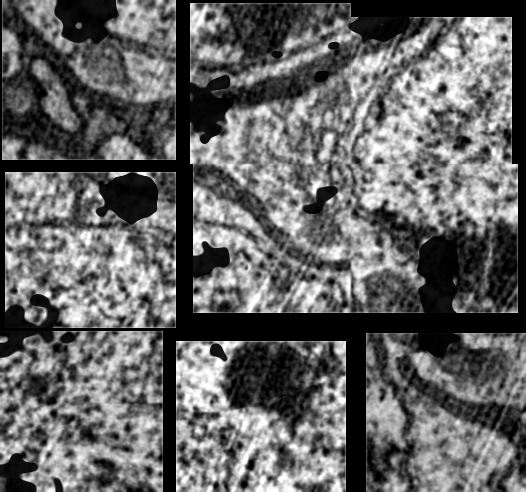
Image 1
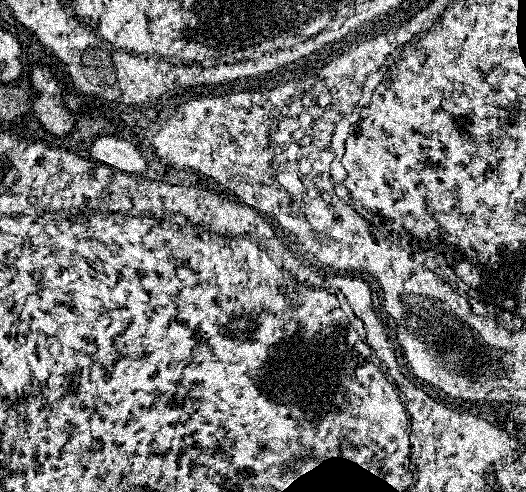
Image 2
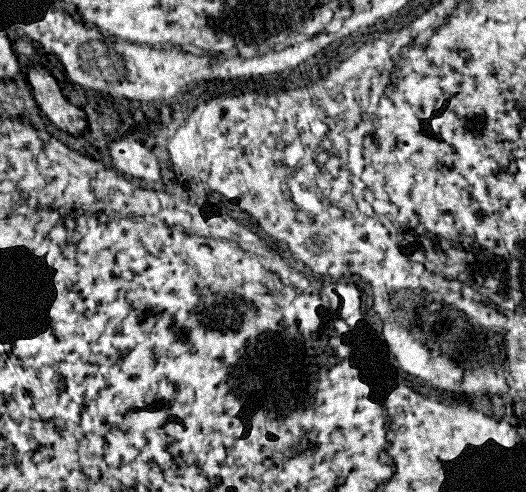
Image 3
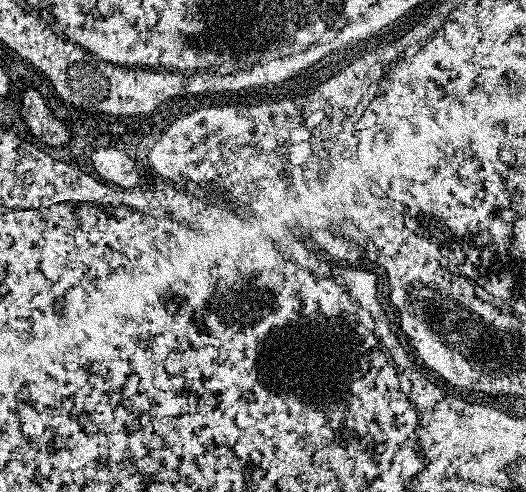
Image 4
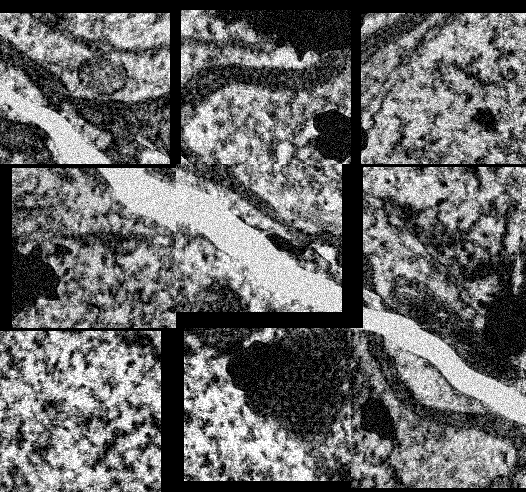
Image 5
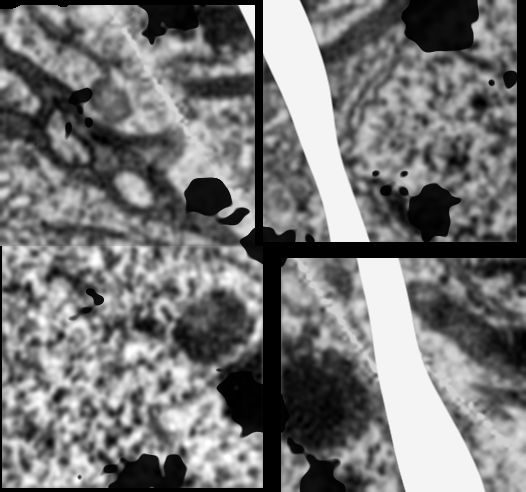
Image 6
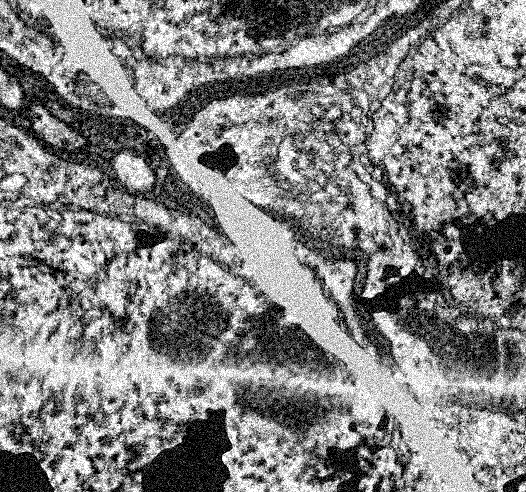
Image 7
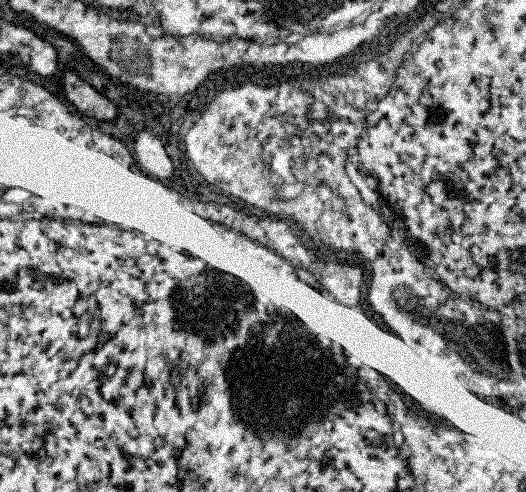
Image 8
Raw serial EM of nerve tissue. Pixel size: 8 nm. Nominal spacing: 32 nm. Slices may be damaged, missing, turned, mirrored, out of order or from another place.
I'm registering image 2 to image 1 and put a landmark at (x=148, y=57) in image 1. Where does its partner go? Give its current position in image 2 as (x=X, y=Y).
(x=134, y=57)

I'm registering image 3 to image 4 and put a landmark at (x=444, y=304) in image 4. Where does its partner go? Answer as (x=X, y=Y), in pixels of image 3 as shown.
(x=428, y=307)

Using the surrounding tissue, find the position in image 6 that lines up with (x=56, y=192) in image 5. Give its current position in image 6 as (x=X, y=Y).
(x=31, y=184)

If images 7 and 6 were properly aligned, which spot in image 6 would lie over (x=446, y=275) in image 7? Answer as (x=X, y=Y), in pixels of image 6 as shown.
(x=468, y=275)

